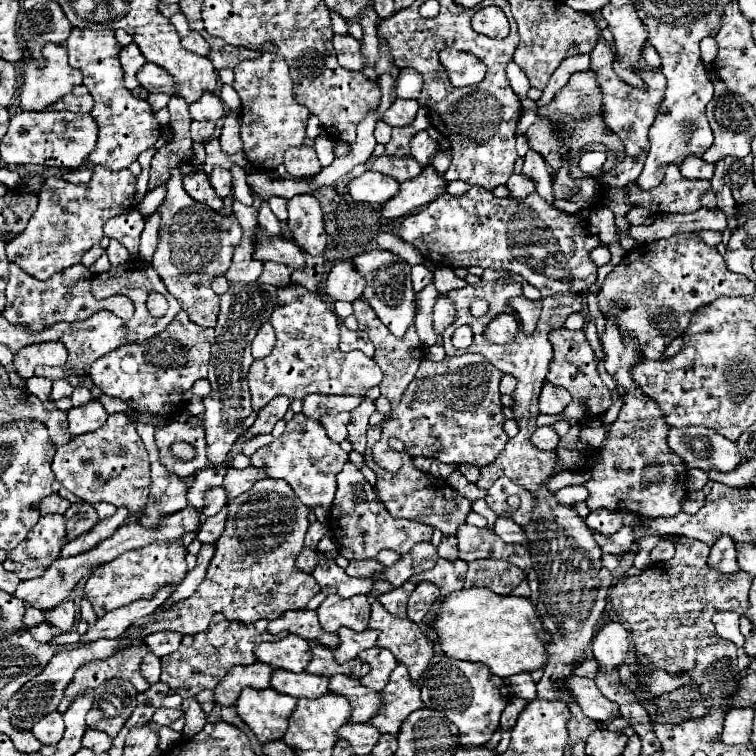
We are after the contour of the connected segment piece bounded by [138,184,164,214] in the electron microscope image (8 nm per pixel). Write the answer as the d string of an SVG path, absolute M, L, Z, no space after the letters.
M164 184L158 186L158 188L154 188L152 192L146 194L144 202L138 206L140 214L152 214L152 212L158 208L158 204L162 202L162 198L164 198Z

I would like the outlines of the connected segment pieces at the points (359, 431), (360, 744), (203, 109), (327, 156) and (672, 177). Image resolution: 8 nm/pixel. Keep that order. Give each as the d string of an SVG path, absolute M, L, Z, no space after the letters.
M364 398L362 404L350 412L352 418L350 418L350 424L348 424L348 442L354 446L354 450L364 452L364 448L366 448L368 418L374 414L374 410L376 410L374 402L370 398Z
M344 724L338 728L338 738L344 738L354 754L370 754L380 734L372 724Z
M204 92L204 96L190 106L192 120L220 120L224 116L224 104L214 92Z
M324 135L315 138L314 142L314 148L317 153L320 164L322 165L322 167L329 166L335 158L333 152L333 143L331 143L334 141L329 136Z
M670 164L666 168L666 178L658 186L658 214L690 214L696 212L702 204L702 194L710 192L708 180L688 180L680 174L676 164Z

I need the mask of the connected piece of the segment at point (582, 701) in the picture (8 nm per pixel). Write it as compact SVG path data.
M570 676L566 684L560 684L560 688L568 688L572 698L580 704L582 712L596 720L596 722L606 722L618 716L618 704L610 702L602 692L596 688L594 680L590 678L580 678L580 676Z

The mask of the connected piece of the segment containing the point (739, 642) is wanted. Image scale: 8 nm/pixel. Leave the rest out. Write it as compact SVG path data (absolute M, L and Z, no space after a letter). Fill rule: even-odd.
M722 612L722 614L714 614L714 626L720 638L726 638L730 642L734 642L738 648L744 646L744 636L738 630L738 622L732 614Z

